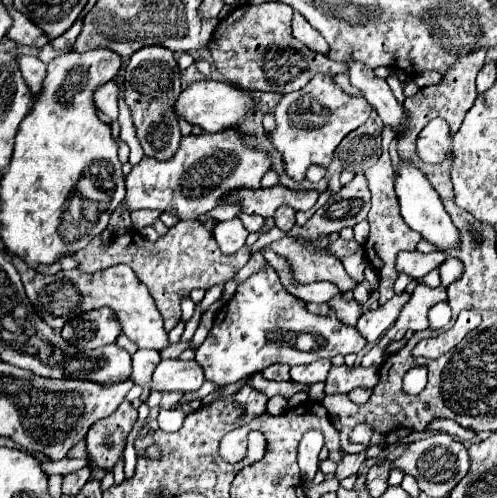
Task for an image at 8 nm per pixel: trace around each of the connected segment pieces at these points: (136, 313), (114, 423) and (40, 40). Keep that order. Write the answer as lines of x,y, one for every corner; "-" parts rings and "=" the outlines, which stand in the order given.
14,258
12,264
16,266
16,270
22,276
30,302
34,304
36,312
42,316
42,320
50,328
54,328
54,330
62,328
68,320
72,320
72,316
78,316
82,312
88,312
88,310
94,310
100,306
108,306
118,314
124,334
132,342
136,342
138,348
154,348
154,350
162,352
170,346
162,316
160,316
152,296
148,294
148,288
136,278
136,274
132,272
130,266
118,264
118,266
100,270
96,274
72,270
72,272
60,272
56,276
42,276
42,274
36,274
34,270
30,270
28,266
24,266
24,262
18,258
=
124,402
116,408
116,412
104,420
98,420
86,434
86,454
88,468
102,468
112,472
118,460
124,458
126,436
132,430
138,418
136,408
=
6,4
6,10
12,18
12,26
8,28
8,38
18,42
18,44
26,44
26,46
36,46
42,48
44,44
50,44
50,38
44,30
40,30
36,24
32,24
24,14
16,12
16,8
12,8
12,4

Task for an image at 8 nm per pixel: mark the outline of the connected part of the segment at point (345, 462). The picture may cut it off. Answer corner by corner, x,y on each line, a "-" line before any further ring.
365,450
358,454
341,452
343,460
337,465
335,477
341,481
351,475
358,474
362,463
365,460

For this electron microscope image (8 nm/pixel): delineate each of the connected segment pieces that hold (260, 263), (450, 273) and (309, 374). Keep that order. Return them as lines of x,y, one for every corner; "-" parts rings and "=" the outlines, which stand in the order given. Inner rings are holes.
262,250
257,251
254,255
252,255
252,258
248,261
246,266
236,274
236,280
238,282
244,282
250,274
254,274
260,270
264,270
264,268
269,267
269,264
266,260
264,260
264,257
262,256
=
446,258
446,262
440,268
440,276
442,276
442,286
448,288
452,282
456,282
464,272
464,264
456,258
=
316,360
306,366
294,366
290,368
290,380
300,382
300,384
316,384
324,382
330,370
330,360

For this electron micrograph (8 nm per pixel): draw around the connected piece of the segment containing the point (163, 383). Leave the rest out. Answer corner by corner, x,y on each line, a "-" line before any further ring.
160,360
152,372
152,392
194,392
204,384
204,372
196,360

